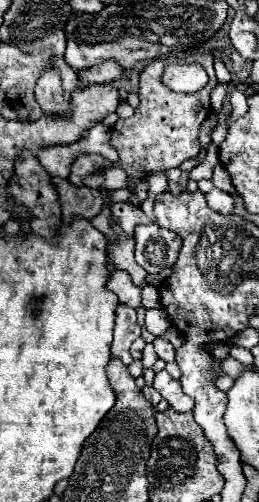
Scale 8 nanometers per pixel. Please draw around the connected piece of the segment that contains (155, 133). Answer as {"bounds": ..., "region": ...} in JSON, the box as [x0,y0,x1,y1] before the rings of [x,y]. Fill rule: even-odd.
{"bounds":[69,52,217,208],"region":[[[191,52],[181,58],[171,56],[171,58],[149,62],[141,72],[141,104],[135,108],[135,114],[131,118],[119,118],[111,128],[111,146],[119,152],[119,160],[111,164],[109,160],[97,154],[79,154],[71,164],[69,182],[75,186],[83,186],[83,178],[93,174],[95,170],[117,166],[127,174],[129,180],[127,190],[131,192],[131,198],[127,202],[139,208],[141,200],[137,198],[135,192],[135,184],[139,182],[139,178],[149,178],[151,174],[177,168],[185,160],[195,158],[199,154],[199,128],[211,114],[209,94],[215,86],[217,86],[217,78],[215,78],[211,54]],[[169,62],[201,62],[209,74],[209,84],[195,94],[175,94],[165,86],[161,86],[161,68],[165,68]]]}

